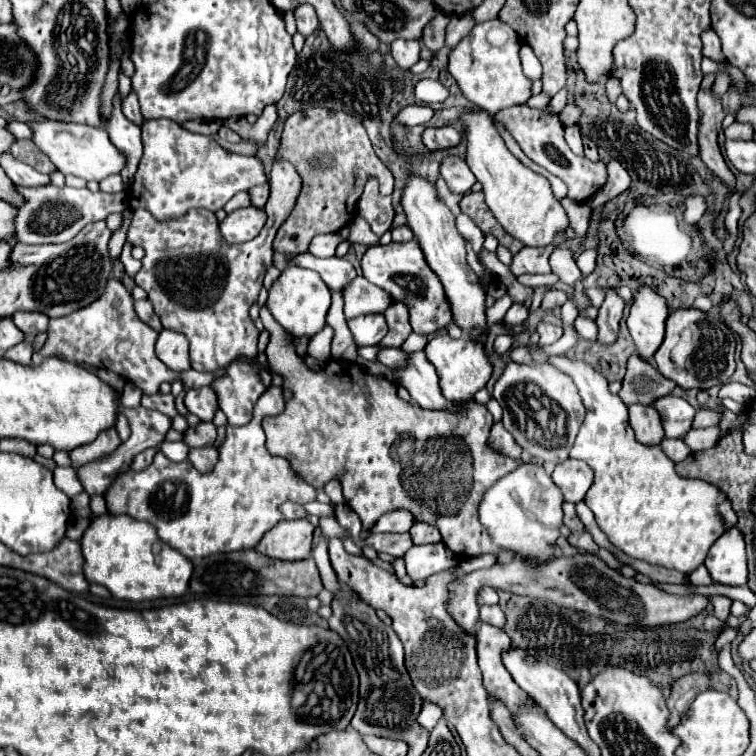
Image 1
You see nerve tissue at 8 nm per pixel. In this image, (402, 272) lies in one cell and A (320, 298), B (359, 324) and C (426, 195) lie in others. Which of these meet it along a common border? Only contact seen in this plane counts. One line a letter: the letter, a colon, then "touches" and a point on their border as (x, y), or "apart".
A: apart
B: apart
C: touches (437, 277)

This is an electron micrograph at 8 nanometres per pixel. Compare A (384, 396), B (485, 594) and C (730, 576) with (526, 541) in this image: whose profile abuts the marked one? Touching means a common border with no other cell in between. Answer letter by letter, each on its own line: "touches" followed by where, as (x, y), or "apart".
A: touches (483, 524)
B: apart
C: apart

